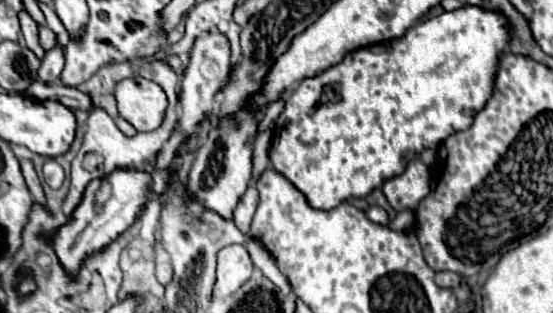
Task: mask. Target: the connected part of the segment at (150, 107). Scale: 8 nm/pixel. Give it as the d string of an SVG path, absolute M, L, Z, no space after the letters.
M142 76L126 78L116 84L114 94L118 100L118 112L138 132L156 130L160 128L160 122L164 122L168 98L156 82Z

